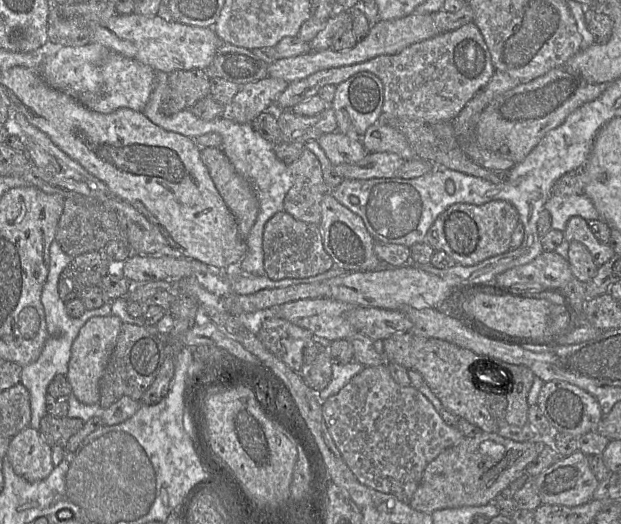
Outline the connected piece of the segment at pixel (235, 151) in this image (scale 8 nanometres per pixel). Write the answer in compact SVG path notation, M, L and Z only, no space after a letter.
M156 71L154 89L149 101L142 111L143 114L155 125L166 131L179 133L194 139L207 133L217 133L222 137L220 149L229 158L235 170L251 185L259 202L257 219L246 238L246 253L235 270L240 273L248 273L256 276L264 275L262 239L263 231L267 221L276 213L284 211L284 199L293 185L293 178L289 166L279 160L274 152L274 145L265 140L253 130L250 124L241 124L233 121L227 116L204 121L196 117L190 109L182 110L172 115L162 113L162 102L166 97L168 88L168 73Z

